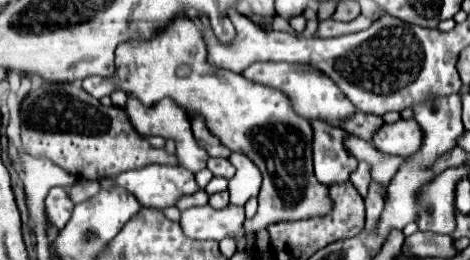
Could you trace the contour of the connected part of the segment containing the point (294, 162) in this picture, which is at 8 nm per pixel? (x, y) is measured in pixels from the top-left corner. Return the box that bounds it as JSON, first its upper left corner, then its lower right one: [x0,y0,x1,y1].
[83,16,333,232]

